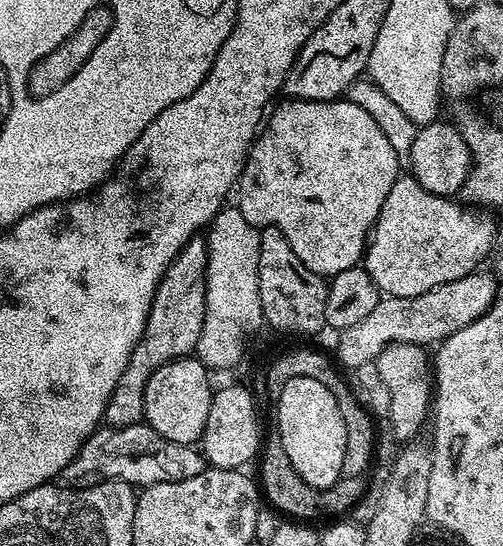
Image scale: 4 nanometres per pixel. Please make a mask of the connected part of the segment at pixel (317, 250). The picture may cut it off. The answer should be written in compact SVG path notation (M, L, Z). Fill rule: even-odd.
M293 98L283 99L283 104L269 113L264 127L259 131L255 141L250 145L250 155L246 158L246 164L242 167L242 176L236 185L236 206L248 222L257 224L259 229L278 228L292 246L292 251L296 253L296 258L308 266L316 274L324 278L329 278L340 274L340 270L348 270L355 267L363 259L366 251L366 241L370 235L370 229L373 228L376 218L380 214L380 206L384 206L384 198L388 198L388 190L397 182L400 175L400 163L396 156L396 151L392 150L392 145L388 142L387 135L380 130L371 114L368 114L362 106L354 105L347 98L336 100L295 100Z

